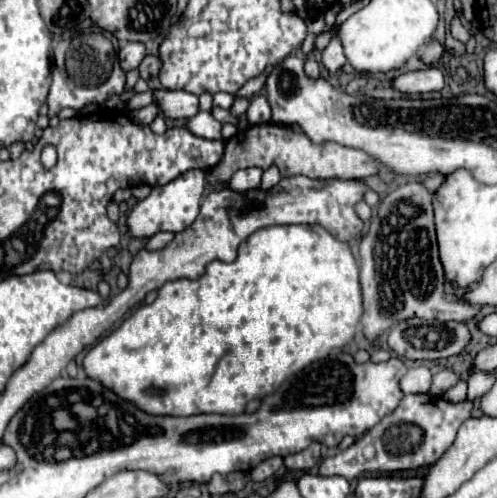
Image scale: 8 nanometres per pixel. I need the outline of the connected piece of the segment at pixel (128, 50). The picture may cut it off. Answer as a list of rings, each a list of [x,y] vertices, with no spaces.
[[[126,43],[118,51],[120,67],[124,67],[124,71],[132,71],[132,69],[136,69],[140,65],[144,55],[146,55],[146,49],[144,49],[142,43]]]

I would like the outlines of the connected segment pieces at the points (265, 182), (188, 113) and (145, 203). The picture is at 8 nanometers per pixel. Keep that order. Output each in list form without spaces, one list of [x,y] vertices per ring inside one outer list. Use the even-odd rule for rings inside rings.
[[[270,167],[270,169],[264,171],[264,175],[262,175],[262,185],[260,185],[260,187],[264,187],[264,191],[268,191],[268,189],[272,189],[278,181],[280,181],[278,169],[276,169],[276,167]]]
[[[154,89],[154,101],[170,119],[188,119],[198,113],[198,97],[188,91]]]
[[[192,169],[182,173],[178,179],[170,181],[168,185],[154,187],[152,193],[138,201],[128,219],[126,219],[126,235],[132,239],[148,239],[160,231],[184,231],[188,223],[194,223],[198,211],[200,211],[200,197],[204,193],[204,183],[206,183],[206,173],[202,169]]]

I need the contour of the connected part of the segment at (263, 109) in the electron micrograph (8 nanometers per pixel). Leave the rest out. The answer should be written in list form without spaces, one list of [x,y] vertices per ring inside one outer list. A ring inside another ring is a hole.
[[[264,95],[252,97],[250,107],[248,107],[248,111],[246,111],[246,119],[248,119],[250,125],[268,123],[268,121],[270,121],[270,105],[268,105],[268,101],[266,101]]]

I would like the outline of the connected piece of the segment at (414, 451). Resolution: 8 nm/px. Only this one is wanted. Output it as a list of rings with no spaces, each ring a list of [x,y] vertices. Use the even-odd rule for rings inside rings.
[[[406,395],[398,409],[384,415],[376,427],[364,433],[348,449],[340,451],[334,457],[326,457],[320,463],[320,475],[340,475],[348,481],[358,479],[362,473],[382,471],[416,471],[426,465],[432,465],[442,457],[442,453],[452,445],[458,427],[464,419],[470,417],[474,403],[464,399],[460,403],[450,403],[438,395]]]

